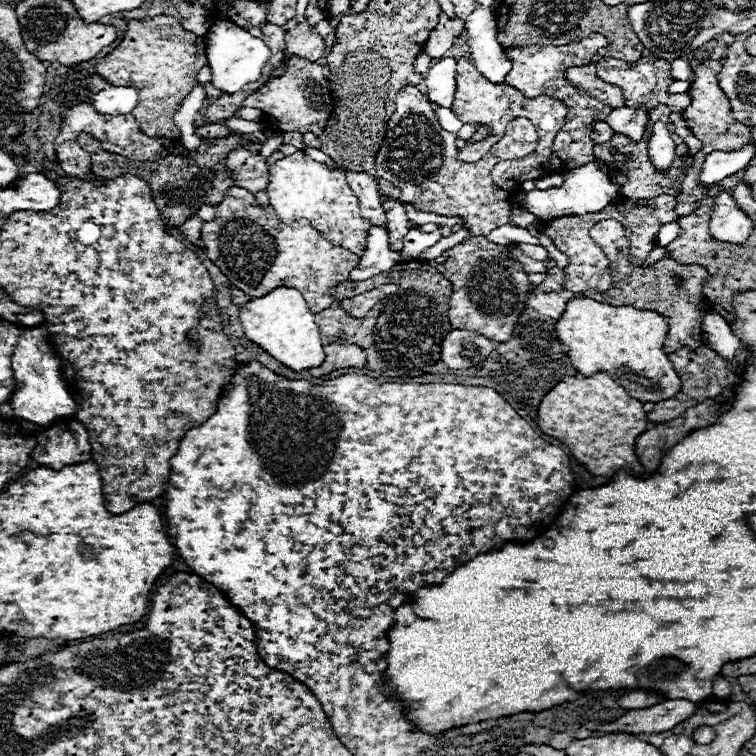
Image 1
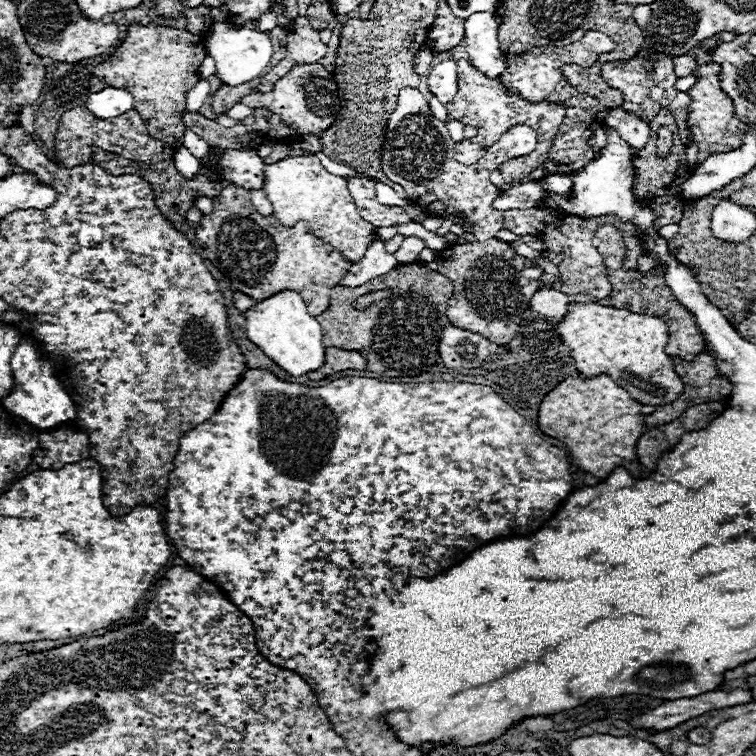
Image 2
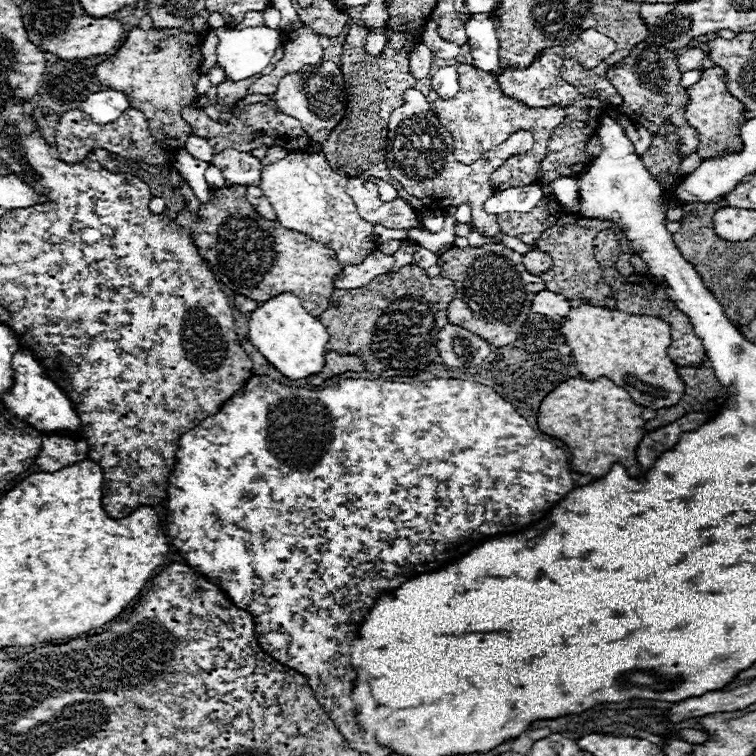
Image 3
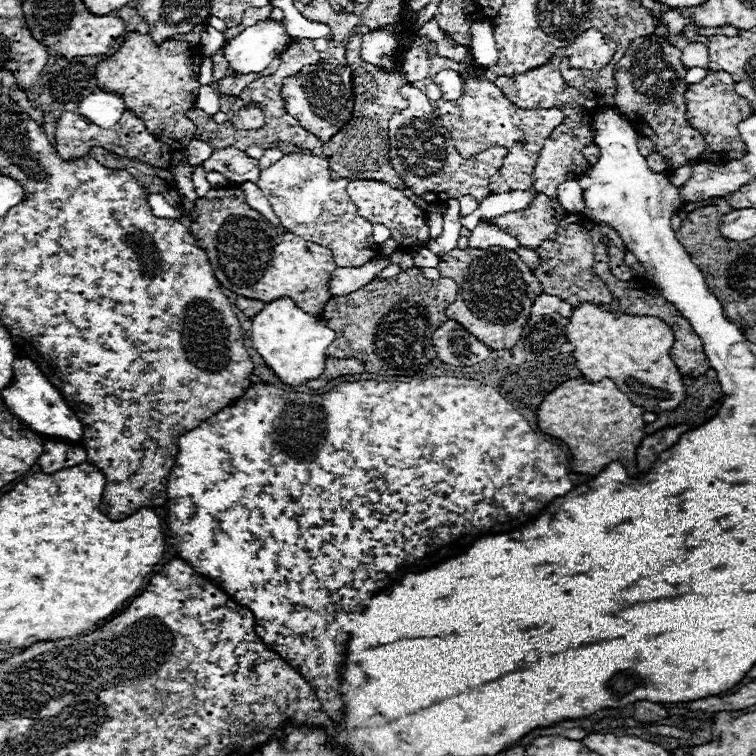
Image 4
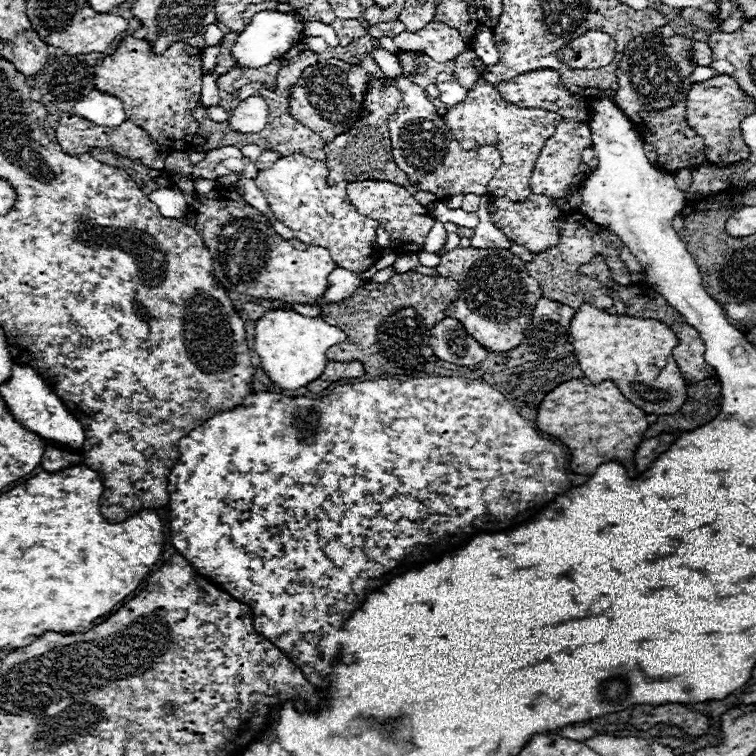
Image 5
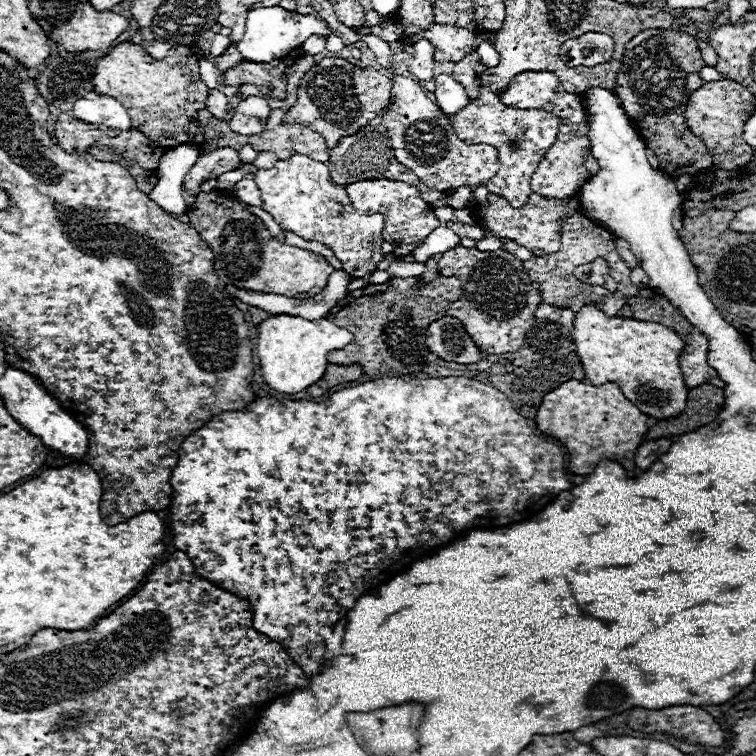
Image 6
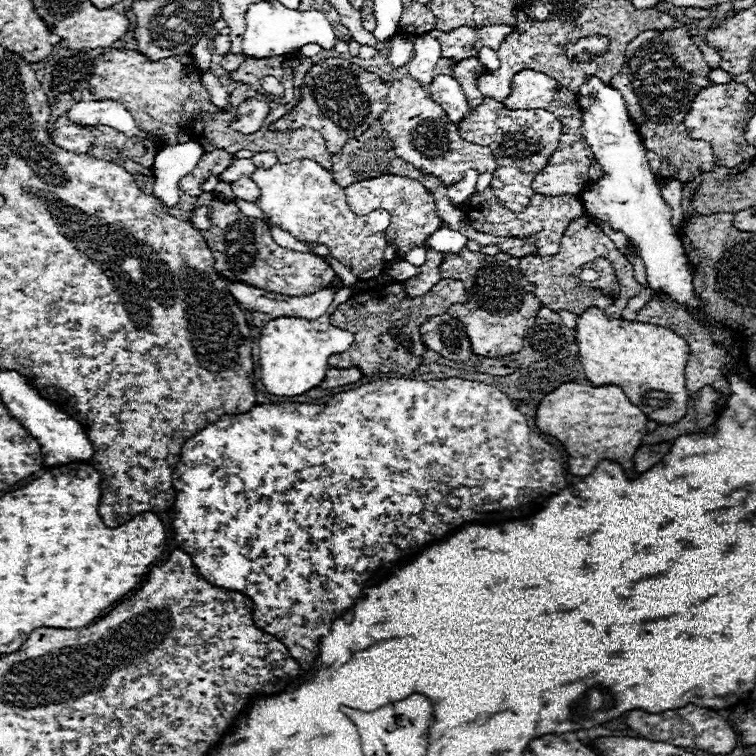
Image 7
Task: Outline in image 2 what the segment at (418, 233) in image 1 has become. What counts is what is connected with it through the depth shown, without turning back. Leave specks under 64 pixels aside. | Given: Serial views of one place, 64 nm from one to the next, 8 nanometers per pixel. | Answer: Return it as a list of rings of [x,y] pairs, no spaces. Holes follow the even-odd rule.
[[[410,236],[410,238],[404,238],[404,242],[402,242],[400,250],[398,250],[394,256],[396,256],[398,264],[416,262],[418,254],[420,254],[424,248],[426,248],[426,244],[424,244],[420,238],[414,238],[414,236]]]

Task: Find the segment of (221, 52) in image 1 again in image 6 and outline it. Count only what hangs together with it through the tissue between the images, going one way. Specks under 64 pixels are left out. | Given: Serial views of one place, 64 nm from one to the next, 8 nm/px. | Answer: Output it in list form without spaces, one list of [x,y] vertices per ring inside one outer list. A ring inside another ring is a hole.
[[[262,6],[262,8],[252,8],[246,18],[246,32],[242,40],[238,42],[238,52],[244,56],[246,62],[270,62],[274,58],[282,58],[284,54],[292,52],[294,48],[302,46],[310,36],[322,36],[324,40],[330,34],[328,24],[322,22],[320,16],[316,14],[296,14],[288,12],[280,6]]]

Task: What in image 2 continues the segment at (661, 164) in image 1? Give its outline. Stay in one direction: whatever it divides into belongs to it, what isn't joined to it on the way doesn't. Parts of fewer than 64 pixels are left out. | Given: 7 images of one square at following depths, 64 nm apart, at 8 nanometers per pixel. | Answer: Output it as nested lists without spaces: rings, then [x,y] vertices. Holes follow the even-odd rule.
[[[660,126],[660,130],[658,130],[658,154],[668,156],[670,148],[672,148],[672,132],[666,126]]]

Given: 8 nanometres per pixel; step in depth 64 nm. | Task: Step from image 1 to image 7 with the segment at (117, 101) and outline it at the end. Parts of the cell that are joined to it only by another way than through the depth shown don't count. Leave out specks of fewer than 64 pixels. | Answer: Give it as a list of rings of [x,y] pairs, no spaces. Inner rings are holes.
[[[88,100],[88,102],[76,102],[66,118],[80,126],[110,126],[120,130],[128,136],[144,138],[146,132],[138,128],[134,118],[128,114],[128,110],[114,100]]]

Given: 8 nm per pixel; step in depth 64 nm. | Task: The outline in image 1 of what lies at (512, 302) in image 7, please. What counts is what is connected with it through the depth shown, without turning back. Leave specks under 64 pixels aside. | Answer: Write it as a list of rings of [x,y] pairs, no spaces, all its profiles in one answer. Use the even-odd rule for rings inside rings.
[[[480,236],[462,240],[436,258],[436,262],[440,274],[452,282],[448,310],[450,324],[460,330],[476,330],[494,342],[506,342],[512,336],[520,314],[526,310],[526,300],[532,286],[520,262],[510,258],[504,246]]]

